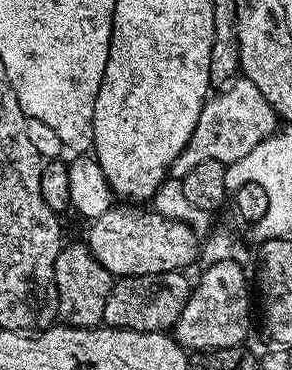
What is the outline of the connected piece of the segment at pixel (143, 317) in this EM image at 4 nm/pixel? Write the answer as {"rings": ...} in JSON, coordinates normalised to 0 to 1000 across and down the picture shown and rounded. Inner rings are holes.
{"rings":[[[610,732],[397,751],[380,776],[380,797],[366,797],[366,830],[353,830],[356,876],[377,889],[445,889],[479,900],[558,900],[589,892],[627,849],[654,789],[654,759],[647,765],[630,743],[630,735]]]}

